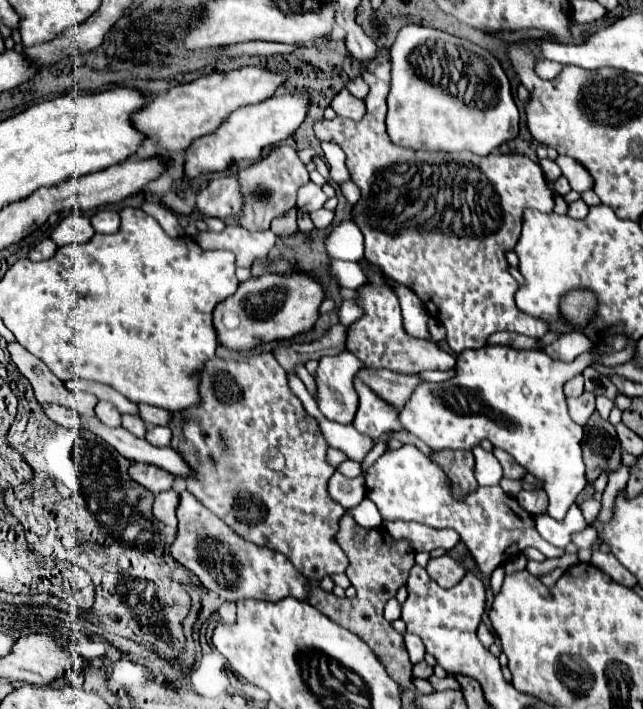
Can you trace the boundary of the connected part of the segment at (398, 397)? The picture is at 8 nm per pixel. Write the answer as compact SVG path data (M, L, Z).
M360 369L356 377L364 385L368 385L380 399L384 399L396 409L402 409L406 399L410 399L414 387L422 383L418 375L400 375L382 369Z

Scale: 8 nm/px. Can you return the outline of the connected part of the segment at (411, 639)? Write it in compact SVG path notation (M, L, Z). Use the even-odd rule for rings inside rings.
M404 633L404 641L406 641L406 647L408 647L410 661L412 663L422 661L424 659L424 643L420 641L420 637L412 635L412 633Z

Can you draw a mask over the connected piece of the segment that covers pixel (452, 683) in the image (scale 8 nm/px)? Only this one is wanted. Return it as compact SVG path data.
M432 675L428 681L430 681L430 685L436 691L440 691L440 689L460 689L460 685L456 683L456 679L438 679L436 675Z

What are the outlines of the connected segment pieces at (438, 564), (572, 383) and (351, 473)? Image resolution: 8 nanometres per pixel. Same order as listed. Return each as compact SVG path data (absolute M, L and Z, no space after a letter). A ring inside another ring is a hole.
M448 555L430 559L428 565L426 565L426 571L428 571L428 575L430 575L440 587L454 587L454 585L466 575L466 571L462 569L462 565L460 565L456 559L448 557Z
M576 375L574 379L564 383L564 395L566 397L578 397L582 393L582 387L584 387L584 379L582 379L582 375Z
M347 459L338 466L337 470L347 477L356 478L361 473L361 465Z

